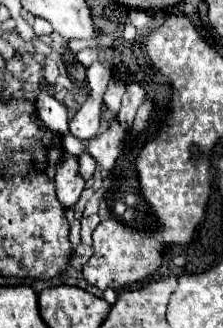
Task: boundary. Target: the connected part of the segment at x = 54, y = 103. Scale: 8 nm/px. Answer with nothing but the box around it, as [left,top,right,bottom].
[35,79,69,135]

